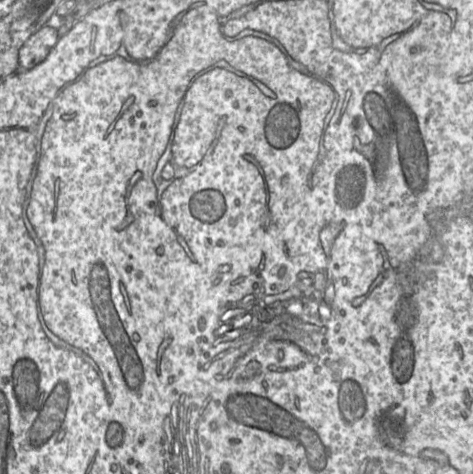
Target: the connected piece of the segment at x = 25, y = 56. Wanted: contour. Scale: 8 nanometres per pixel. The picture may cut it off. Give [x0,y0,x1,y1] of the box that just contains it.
[19,23,59,71]

